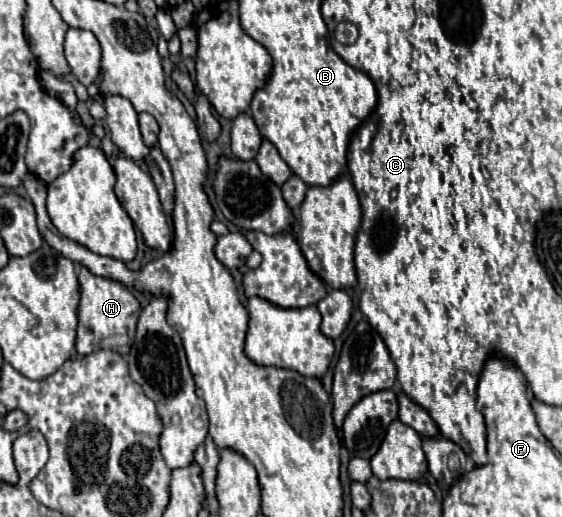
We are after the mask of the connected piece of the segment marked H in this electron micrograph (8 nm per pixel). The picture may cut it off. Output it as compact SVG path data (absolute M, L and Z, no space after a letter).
M78 267L80 281L80 307L78 307L78 341L76 351L80 355L90 355L96 349L112 349L120 355L128 355L138 323L138 315L142 311L134 293L118 281L104 279L92 275L86 267Z

